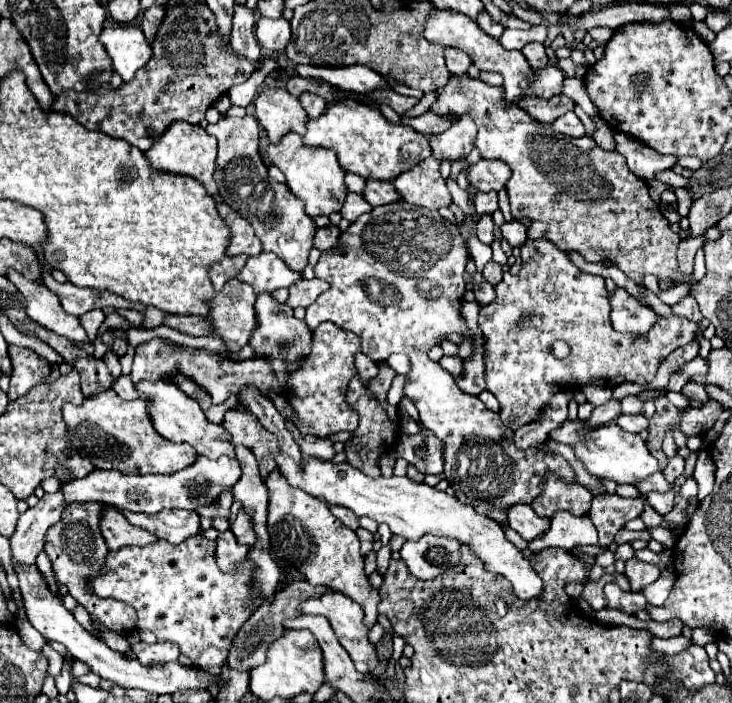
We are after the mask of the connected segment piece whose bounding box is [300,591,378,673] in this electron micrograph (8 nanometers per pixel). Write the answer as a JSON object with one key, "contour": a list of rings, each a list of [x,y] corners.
{"contour":[[[326,591],[318,599],[312,599],[310,597],[310,599],[302,601],[300,603],[300,613],[302,615],[308,615],[308,613],[324,615],[330,621],[330,625],[332,625],[332,629],[334,629],[340,645],[350,653],[350,657],[352,657],[352,661],[354,661],[354,665],[356,665],[356,669],[360,673],[372,673],[376,669],[378,657],[376,657],[374,645],[368,641],[368,629],[362,623],[362,607],[356,601],[352,601],[348,595],[344,595],[340,591]]]}

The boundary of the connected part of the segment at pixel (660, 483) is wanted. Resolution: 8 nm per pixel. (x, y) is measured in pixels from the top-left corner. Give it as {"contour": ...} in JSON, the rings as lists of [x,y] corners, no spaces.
{"contour":[[[656,472],[647,480],[637,484],[636,487],[641,494],[646,495],[652,491],[659,491],[661,493],[664,493],[666,491],[672,490],[674,488],[674,484],[668,483],[664,478],[662,472]]]}

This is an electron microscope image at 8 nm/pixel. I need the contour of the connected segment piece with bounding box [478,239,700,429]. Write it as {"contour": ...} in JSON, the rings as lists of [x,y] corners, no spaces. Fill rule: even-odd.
{"contour":[[[528,239],[524,245],[522,245],[522,269],[518,275],[510,275],[508,271],[504,273],[504,279],[494,287],[496,289],[496,301],[484,309],[480,309],[480,319],[478,319],[478,325],[482,327],[484,335],[486,335],[486,389],[500,401],[500,419],[506,427],[510,429],[518,429],[522,427],[524,423],[530,423],[534,419],[538,419],[542,407],[546,407],[546,403],[550,401],[550,397],[558,391],[576,391],[576,387],[580,385],[598,385],[598,387],[604,387],[604,389],[614,389],[616,385],[624,383],[624,381],[630,381],[630,383],[638,383],[638,385],[646,385],[654,379],[658,367],[660,367],[660,361],[664,357],[668,357],[674,349],[682,347],[682,345],[688,345],[690,341],[696,339],[696,333],[700,331],[700,325],[694,323],[694,321],[688,321],[684,317],[678,317],[678,315],[670,315],[670,317],[658,317],[656,323],[652,325],[652,329],[644,335],[628,335],[628,333],[618,333],[614,331],[612,323],[610,323],[610,303],[608,303],[608,291],[604,287],[604,279],[600,275],[590,275],[590,273],[584,273],[580,271],[566,255],[564,251],[560,251],[554,243],[546,241],[546,239]],[[554,341],[566,341],[570,345],[570,355],[566,359],[556,359],[552,357],[552,343]]]}

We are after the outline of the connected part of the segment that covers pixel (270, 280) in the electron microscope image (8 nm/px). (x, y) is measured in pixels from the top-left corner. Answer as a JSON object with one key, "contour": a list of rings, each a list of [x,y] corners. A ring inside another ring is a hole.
{"contour":[[[260,253],[258,257],[248,257],[244,269],[238,273],[242,283],[252,285],[256,295],[272,293],[280,287],[290,287],[302,275],[294,275],[274,253]]]}

